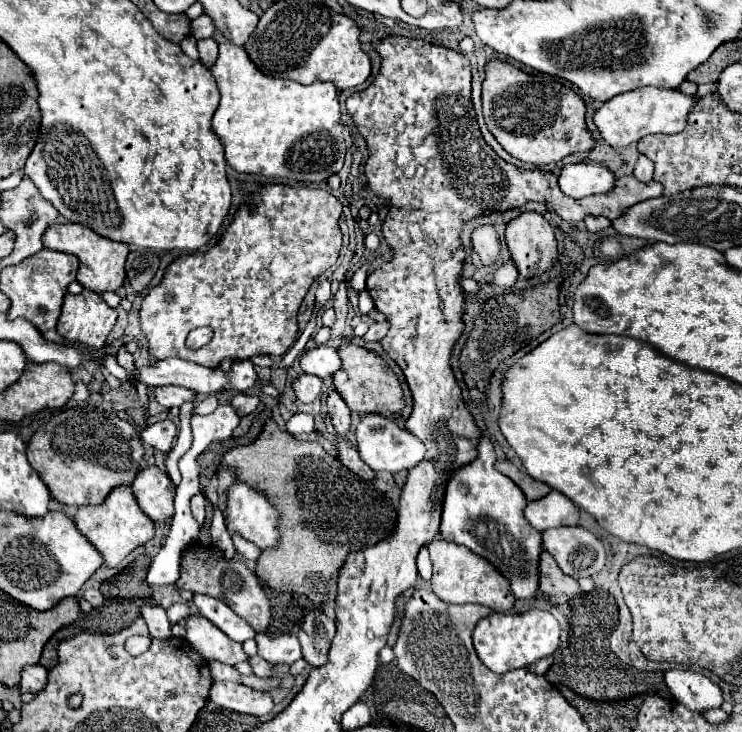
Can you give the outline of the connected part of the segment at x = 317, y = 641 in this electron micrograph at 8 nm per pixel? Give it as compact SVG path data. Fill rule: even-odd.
M310 610L298 632L302 646L302 656L312 666L322 666L328 660L328 648L336 632L336 622L328 618L322 610Z

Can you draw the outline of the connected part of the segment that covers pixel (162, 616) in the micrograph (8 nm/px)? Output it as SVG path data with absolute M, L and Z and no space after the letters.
M144 606L142 608L142 618L148 624L148 630L156 638L170 638L172 636L172 626L168 622L166 610L162 606Z

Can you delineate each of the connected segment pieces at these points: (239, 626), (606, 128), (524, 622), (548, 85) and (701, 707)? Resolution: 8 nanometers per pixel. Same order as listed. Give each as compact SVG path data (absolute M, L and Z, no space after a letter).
M196 594L194 596L194 604L198 608L198 612L208 618L210 622L214 622L224 634L228 634L232 640L244 642L248 638L254 638L254 630L248 626L248 622L244 618L240 618L226 602L210 598L210 596L202 596Z
M648 86L648 88L634 90L634 92L624 92L622 96L604 102L594 112L594 124L610 146L628 146L648 134L682 132L686 126L688 112L696 104L696 100L698 96L684 96L678 90L664 90L664 88Z
M530 610L524 614L490 614L476 624L472 640L480 662L496 674L506 674L550 656L560 642L560 624L546 610Z
M490 60L484 72L482 108L486 126L510 156L526 164L544 166L560 162L568 154L594 148L584 122L584 100L572 88L546 74L526 74L502 60Z
M668 670L664 680L672 696L684 704L688 710L704 712L708 708L722 706L722 690L716 682L706 678L700 672L692 670Z

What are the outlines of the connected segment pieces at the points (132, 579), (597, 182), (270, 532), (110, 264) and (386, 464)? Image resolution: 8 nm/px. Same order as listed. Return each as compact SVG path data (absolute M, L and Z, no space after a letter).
M156 522L156 536L150 542L130 552L116 568L98 568L88 584L98 586L104 598L150 598L152 588L146 584L146 572L162 548L164 528L164 522Z
M566 164L558 176L560 190L570 198L604 194L614 186L614 174L600 164Z
M234 482L228 492L226 528L230 534L238 532L252 540L260 550L278 544L276 530L278 512L264 494L252 490L244 482Z
M52 224L50 228L46 228L44 232L44 248L48 250L56 250L56 252L66 252L66 254L74 254L80 260L80 268L78 268L78 276L76 280L94 292L106 292L106 290L118 290L126 278L126 270L124 270L124 262L128 256L128 244L118 244L112 240L106 240L104 236L98 236L94 230L86 228L86 226L78 226L78 224Z
M368 414L360 418L360 424L356 426L356 442L362 462L368 464L374 472L396 474L400 470L412 470L418 462L424 460L426 454L426 448L424 444L420 444L418 438L414 438L408 430L400 428L392 418L380 414Z

